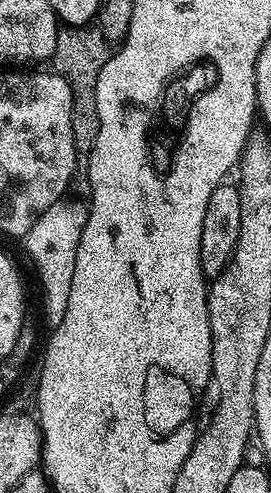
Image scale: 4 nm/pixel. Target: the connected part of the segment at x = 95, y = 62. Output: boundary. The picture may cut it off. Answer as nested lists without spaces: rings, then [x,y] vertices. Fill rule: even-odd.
[[[64,25],[59,28],[52,69],[66,80],[72,91],[72,135],[76,151],[82,159],[89,158],[96,143],[96,135],[100,127],[100,119],[96,111],[96,79],[100,79],[100,71],[111,55],[109,41],[96,27]]]

